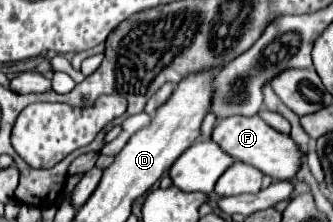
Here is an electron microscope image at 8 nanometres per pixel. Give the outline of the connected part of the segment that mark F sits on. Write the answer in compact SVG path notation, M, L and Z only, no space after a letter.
M233 116L233 118L219 120L213 128L211 140L217 142L233 158L259 168L261 172L269 174L271 178L283 178L283 180L295 178L297 170L301 168L303 160L307 158L307 154L295 144L295 140L289 134L283 134L283 132L271 128L259 116Z

